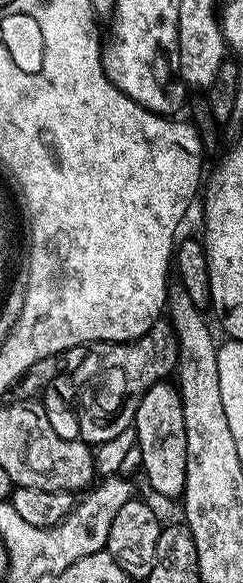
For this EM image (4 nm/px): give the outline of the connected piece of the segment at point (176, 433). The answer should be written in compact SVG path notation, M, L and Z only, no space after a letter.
M167 381L152 384L141 399L135 422L137 455L141 457L143 471L150 487L165 497L180 498L184 491L187 472L187 446L185 445L184 413L178 388Z

